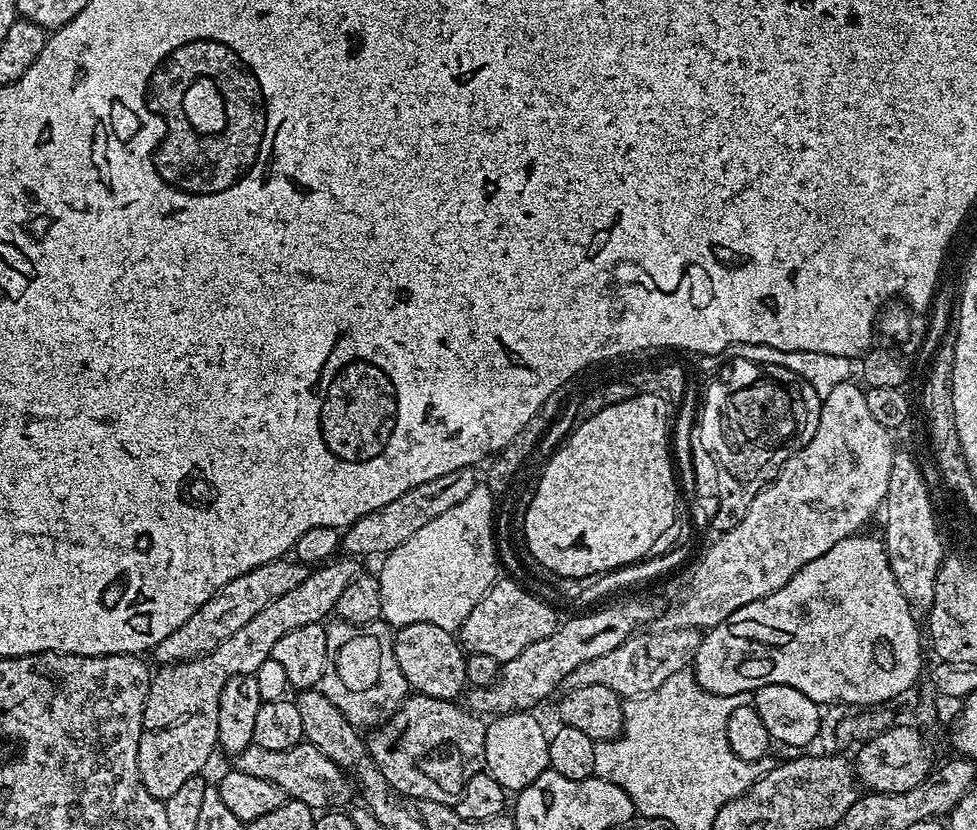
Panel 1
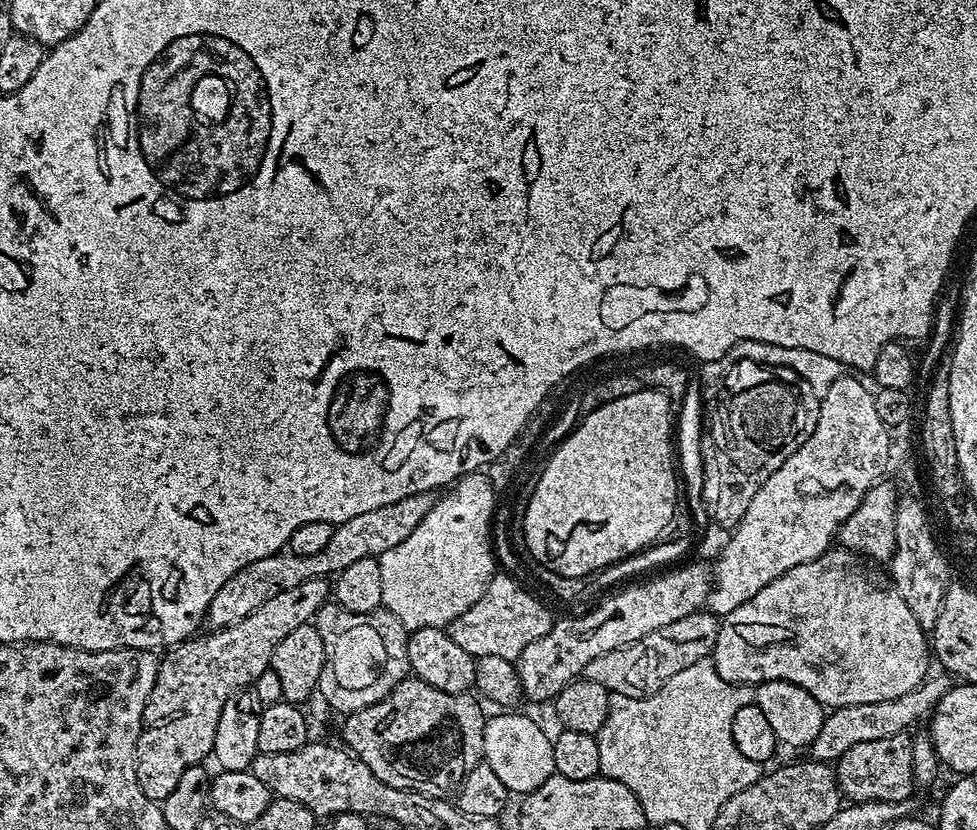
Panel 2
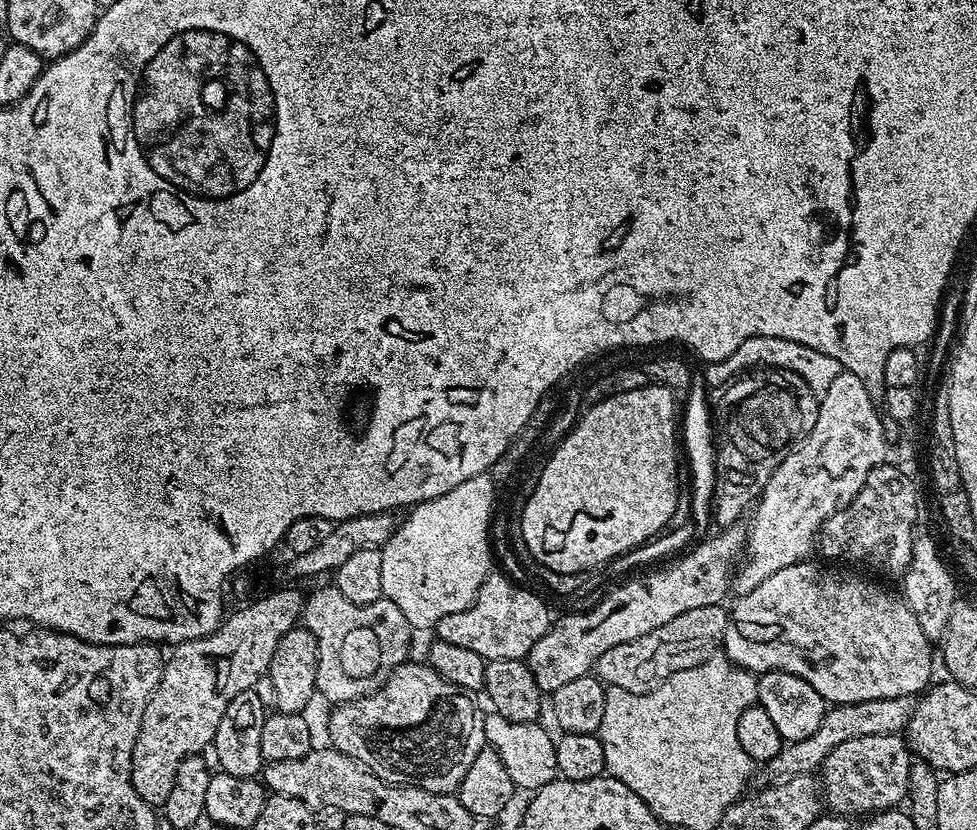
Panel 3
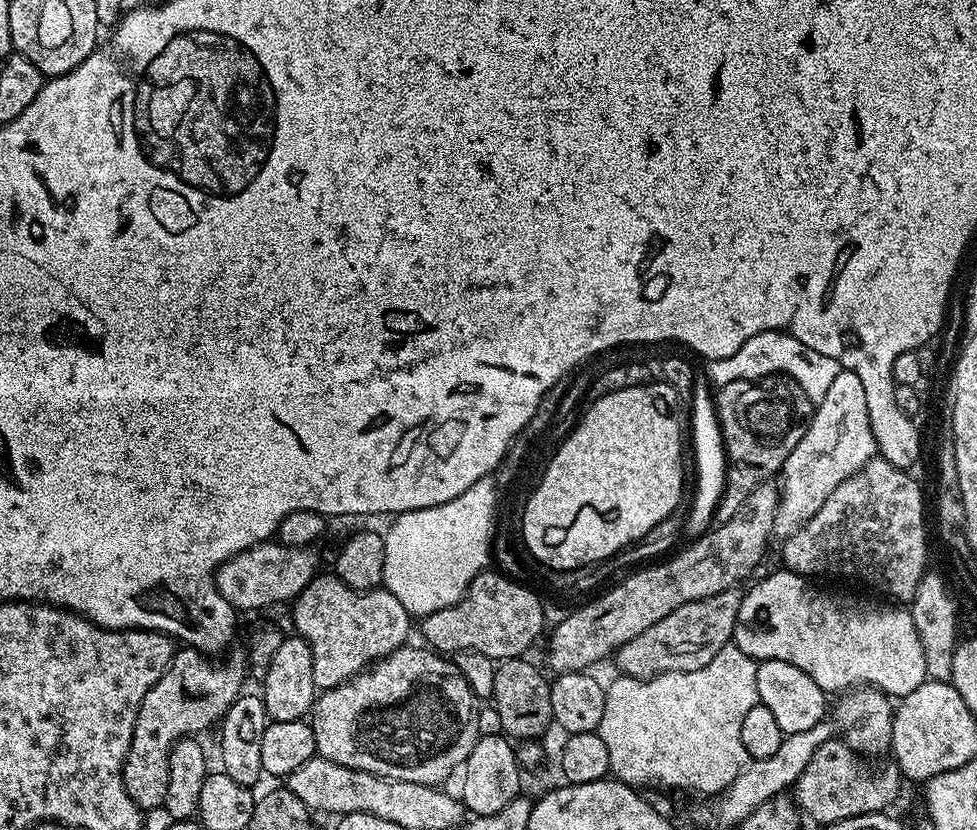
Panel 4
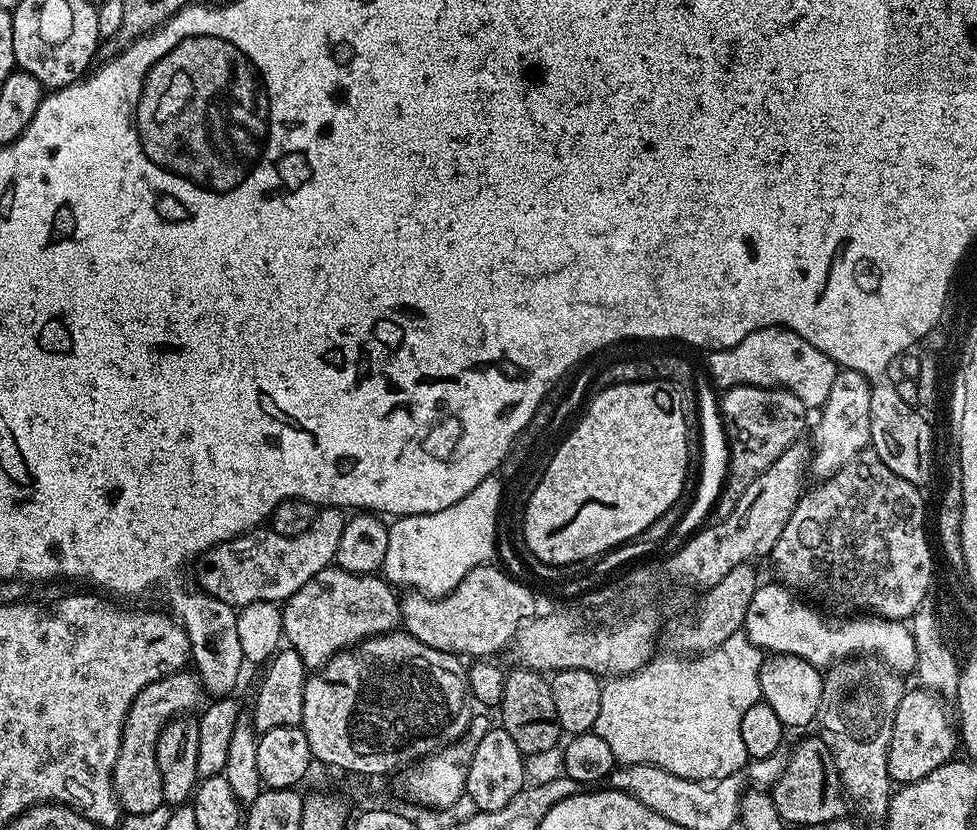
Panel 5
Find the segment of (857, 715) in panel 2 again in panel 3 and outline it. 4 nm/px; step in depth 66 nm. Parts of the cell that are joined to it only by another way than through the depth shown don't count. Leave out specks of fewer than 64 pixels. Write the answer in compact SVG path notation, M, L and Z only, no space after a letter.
M906 696L882 698L874 701L859 701L857 704L833 704L824 713L818 730L801 741L785 743L778 755L768 761L766 771L772 778L791 778L807 776L815 773L824 759L832 753L834 746L842 742L850 742L850 738L866 738L867 736L894 736L905 731L908 716L915 708L917 697Z

